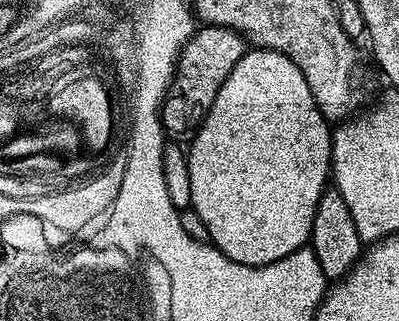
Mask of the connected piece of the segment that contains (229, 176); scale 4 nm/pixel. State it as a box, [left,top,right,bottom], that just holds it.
[186,50,333,268]

